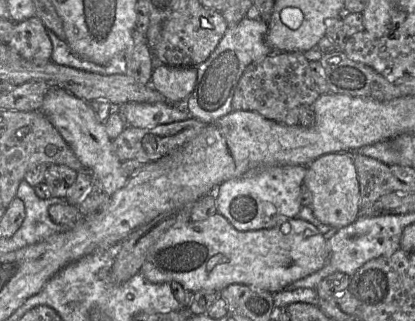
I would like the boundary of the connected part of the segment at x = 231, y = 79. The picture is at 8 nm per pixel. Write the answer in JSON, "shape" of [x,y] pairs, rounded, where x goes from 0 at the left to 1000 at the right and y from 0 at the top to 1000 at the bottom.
{"shape":[[[595,50],[566,81],[552,81],[547,87],[540,112],[508,171],[492,193],[472,206],[475,249],[467,280],[441,321],[441,333],[451,343],[458,361],[494,386],[504,386],[561,346],[559,315],[564,287],[593,209],[605,196],[631,187],[655,162],[672,162],[660,159],[641,134],[639,112],[643,97],[646,72],[641,65],[631,62],[631,56],[602,59]]]}

